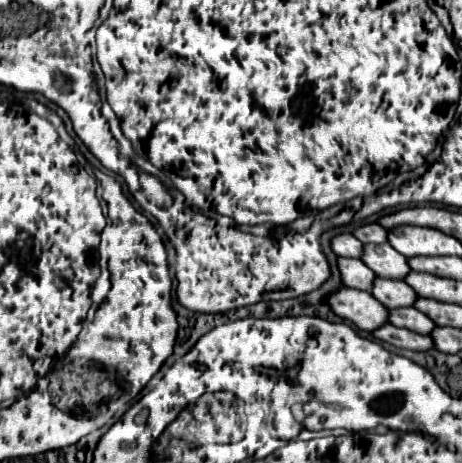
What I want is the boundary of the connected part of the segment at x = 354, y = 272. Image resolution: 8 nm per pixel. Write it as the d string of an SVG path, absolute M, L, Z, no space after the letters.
M338 257L338 269L340 269L340 275L342 275L342 283L346 287L354 287L354 289L362 289L362 291L372 289L374 273L360 259Z

